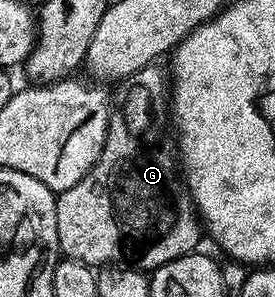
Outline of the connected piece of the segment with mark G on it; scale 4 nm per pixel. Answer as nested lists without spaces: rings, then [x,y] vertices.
[[[155,64],[140,68],[140,72],[136,72],[132,76],[128,76],[121,83],[122,86],[118,90],[118,94],[122,99],[117,99],[116,113],[110,119],[110,131],[104,142],[104,148],[100,152],[100,156],[96,160],[94,167],[84,176],[84,180],[80,180],[80,184],[72,184],[72,188],[61,191],[57,195],[58,203],[56,204],[56,228],[58,229],[58,248],[65,257],[72,260],[80,260],[84,264],[95,268],[105,267],[107,264],[114,264],[118,257],[123,254],[127,258],[127,263],[136,264],[137,269],[143,272],[153,272],[159,266],[168,264],[172,260],[182,258],[185,254],[191,253],[195,249],[194,246],[198,242],[198,237],[204,234],[204,226],[200,221],[200,215],[196,209],[195,199],[192,197],[191,191],[188,189],[187,183],[180,177],[180,162],[176,157],[175,147],[172,145],[172,134],[166,131],[166,122],[168,126],[168,78],[162,75],[161,65]]]

